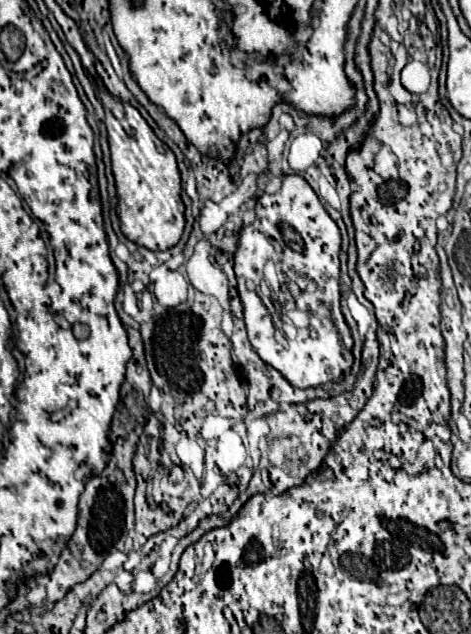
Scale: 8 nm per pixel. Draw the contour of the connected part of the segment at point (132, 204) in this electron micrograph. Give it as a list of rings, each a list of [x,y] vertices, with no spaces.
[[[121,103],[123,113],[115,115],[105,109],[105,125],[111,154],[113,175],[119,195],[121,231],[133,243],[151,249],[167,251],[175,247],[185,229],[185,205],[181,201],[181,175],[175,153],[153,133],[137,109]]]

